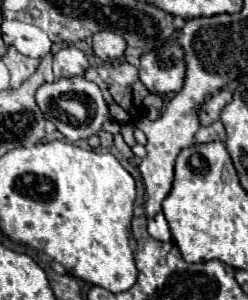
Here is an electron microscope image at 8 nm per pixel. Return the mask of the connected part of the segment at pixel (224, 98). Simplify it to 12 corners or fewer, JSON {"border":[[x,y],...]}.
{"border":[[228,89],[216,93],[200,111],[200,123],[220,119],[224,105],[232,101]]}

